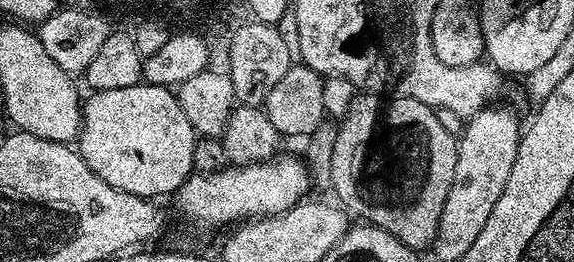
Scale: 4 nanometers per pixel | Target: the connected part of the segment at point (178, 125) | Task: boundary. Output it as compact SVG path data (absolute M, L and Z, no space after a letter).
M140 82L125 86L125 90L92 91L81 108L81 127L77 133L77 151L99 180L109 182L125 194L148 198L170 197L193 175L193 146L197 133L189 126L185 110L181 110L179 97L170 87Z

